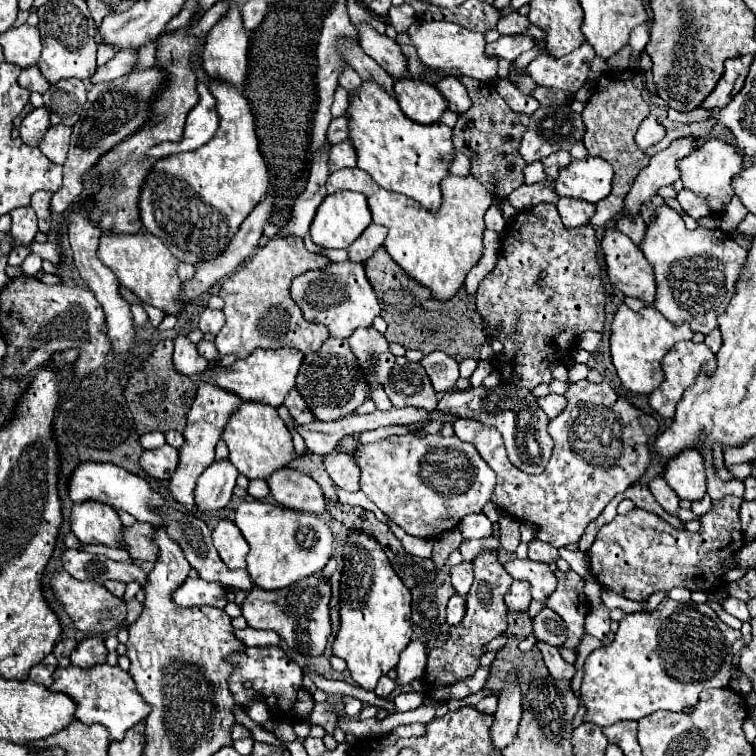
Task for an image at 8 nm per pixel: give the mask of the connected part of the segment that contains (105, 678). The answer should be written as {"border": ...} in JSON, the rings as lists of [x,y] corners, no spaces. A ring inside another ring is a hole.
{"border":[[[97,664],[93,668],[57,668],[53,674],[53,684],[47,688],[51,692],[63,692],[67,694],[75,704],[75,718],[83,724],[101,724],[111,734],[111,740],[123,740],[125,732],[141,722],[149,714],[147,702],[143,702],[141,694],[137,692],[137,686],[129,672],[121,670],[119,666],[109,664]]]}

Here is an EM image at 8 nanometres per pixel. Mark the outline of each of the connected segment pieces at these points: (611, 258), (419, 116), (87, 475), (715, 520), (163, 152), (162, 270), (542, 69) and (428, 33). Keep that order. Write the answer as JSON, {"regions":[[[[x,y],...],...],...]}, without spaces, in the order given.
{"regions":[[[[615,226],[605,230],[601,240],[607,276],[625,296],[635,296],[653,304],[655,300],[655,278],[649,262],[641,250],[631,242],[629,236],[619,232]]],[[[397,80],[393,84],[395,100],[407,118],[419,124],[435,124],[447,110],[439,90],[423,80]]],[[[103,462],[79,464],[69,478],[69,498],[73,502],[97,500],[97,502],[113,506],[115,510],[121,508],[121,510],[129,512],[133,518],[137,518],[137,522],[165,526],[169,536],[179,542],[179,546],[185,552],[185,558],[199,572],[199,576],[203,580],[221,582],[223,586],[233,586],[237,590],[251,590],[253,588],[253,582],[251,582],[247,570],[229,570],[227,566],[223,566],[223,560],[219,558],[219,554],[211,542],[211,530],[201,518],[197,518],[195,514],[185,514],[183,510],[179,510],[179,506],[169,496],[161,496],[161,494],[153,492],[143,478],[139,478],[115,464],[107,464],[107,462],[105,464]]],[[[737,496],[713,500],[711,510],[701,516],[699,532],[673,528],[657,514],[651,514],[641,508],[633,508],[625,516],[617,514],[597,532],[593,550],[589,548],[587,552],[591,574],[601,586],[607,586],[613,592],[641,604],[645,604],[651,594],[661,590],[683,586],[689,592],[695,592],[699,590],[699,582],[711,588],[719,584],[725,572],[735,566],[733,556],[743,546],[739,522],[741,502],[743,500]]],[[[199,82],[197,92],[199,92],[199,102],[187,114],[185,128],[183,128],[183,140],[155,144],[147,152],[149,158],[165,158],[165,156],[177,154],[177,152],[191,152],[191,150],[203,146],[205,142],[209,142],[213,138],[215,130],[219,128],[219,116],[217,116],[217,110],[215,110],[215,98],[211,96],[205,82]]],[[[141,230],[139,234],[103,232],[97,256],[107,268],[115,272],[119,282],[125,284],[143,302],[163,310],[165,314],[175,314],[175,316],[179,316],[185,310],[185,306],[179,302],[181,280],[175,270],[177,258],[171,256],[167,246],[163,246],[163,242],[159,242],[159,238],[155,238],[147,230]]],[[[585,42],[583,46],[559,60],[551,58],[545,50],[541,50],[541,54],[527,66],[527,70],[537,84],[575,94],[585,84],[593,58],[595,50]]],[[[445,20],[439,22],[413,22],[407,30],[413,46],[417,48],[419,60],[429,68],[459,68],[465,76],[477,78],[481,82],[489,82],[497,76],[497,58],[489,58],[485,54],[485,38],[479,32],[461,28],[459,24],[451,24]]]]}

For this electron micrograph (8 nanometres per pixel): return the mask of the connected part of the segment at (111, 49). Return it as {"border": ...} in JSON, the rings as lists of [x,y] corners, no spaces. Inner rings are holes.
{"border":[[[99,44],[99,52],[97,52],[97,64],[103,66],[111,56],[117,54],[117,46],[111,44]]]}

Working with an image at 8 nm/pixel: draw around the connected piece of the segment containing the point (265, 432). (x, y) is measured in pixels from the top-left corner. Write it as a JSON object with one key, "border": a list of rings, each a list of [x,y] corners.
{"border":[[[243,402],[243,406],[235,410],[231,420],[223,428],[221,440],[229,448],[231,464],[239,470],[239,474],[247,476],[249,480],[269,478],[275,470],[287,466],[287,462],[295,458],[291,434],[279,418],[277,410],[261,402]]]}

